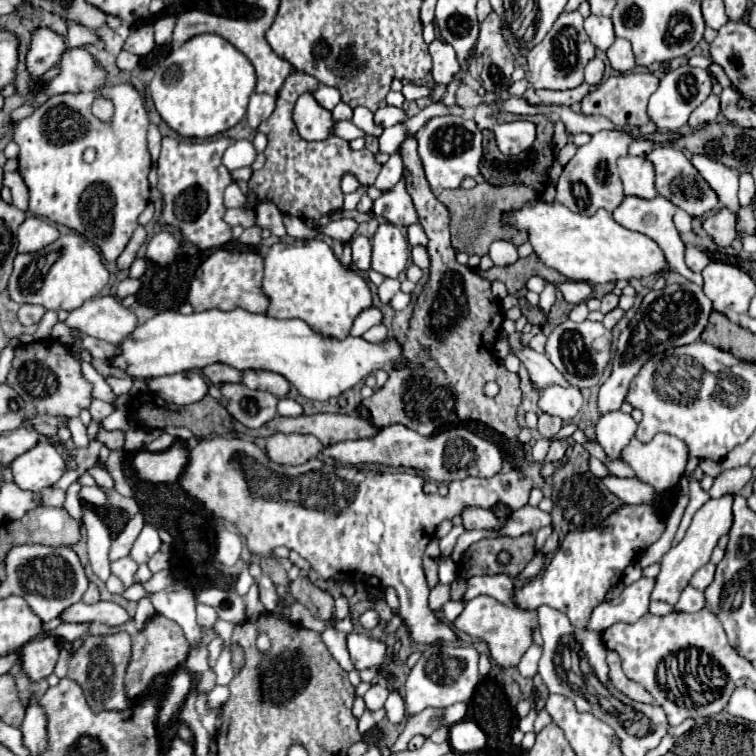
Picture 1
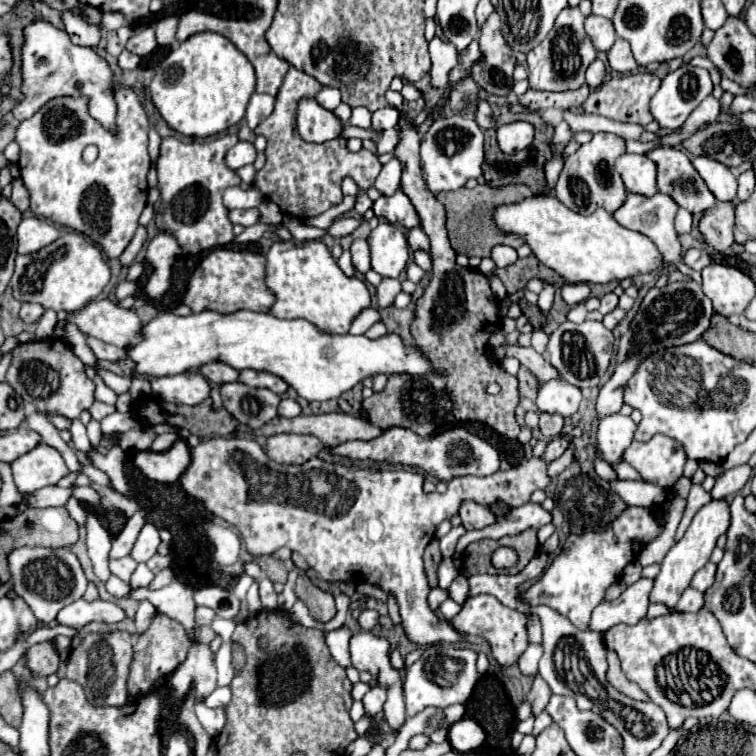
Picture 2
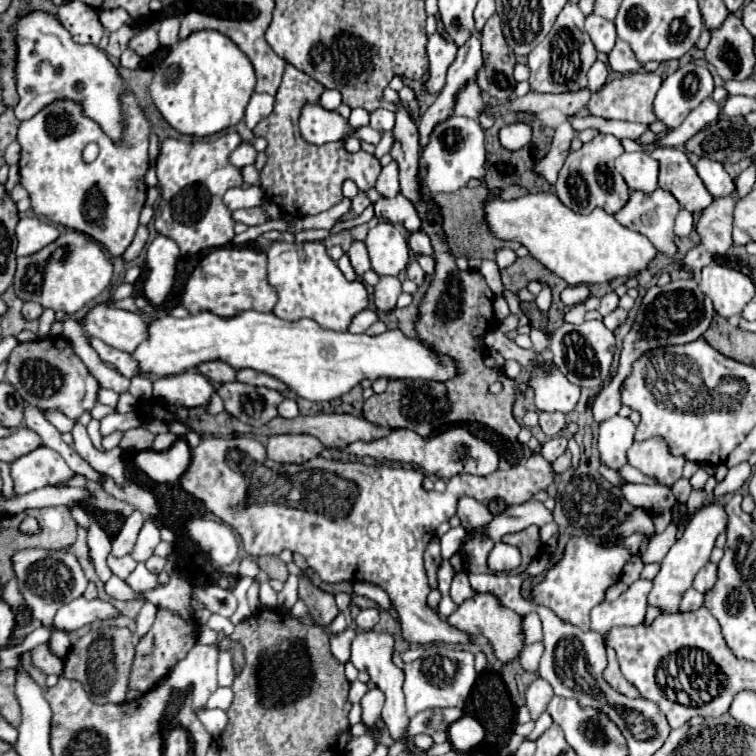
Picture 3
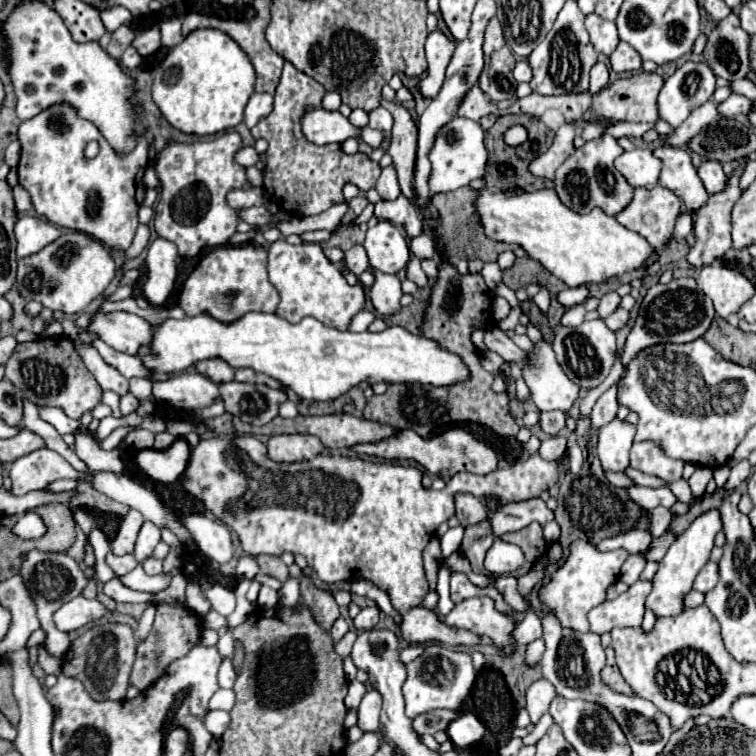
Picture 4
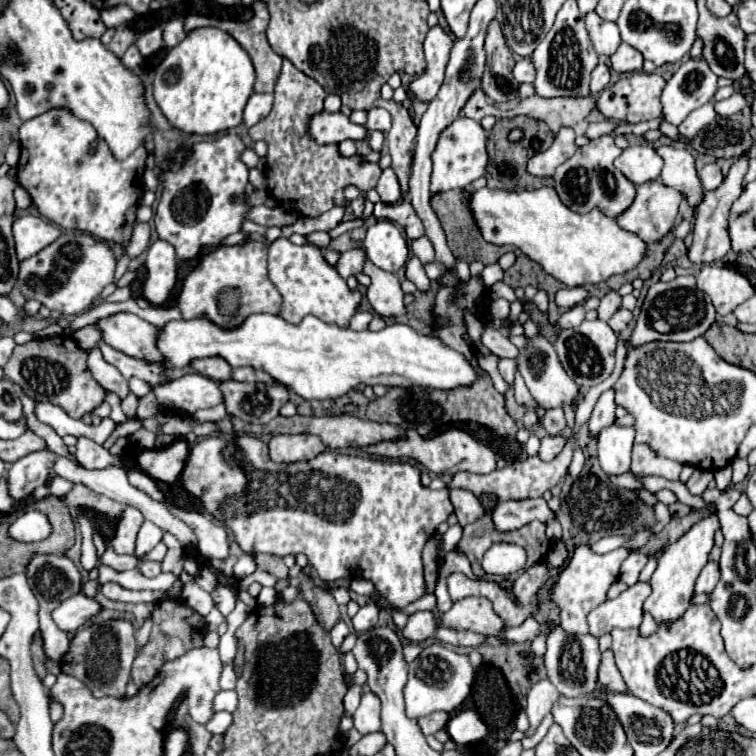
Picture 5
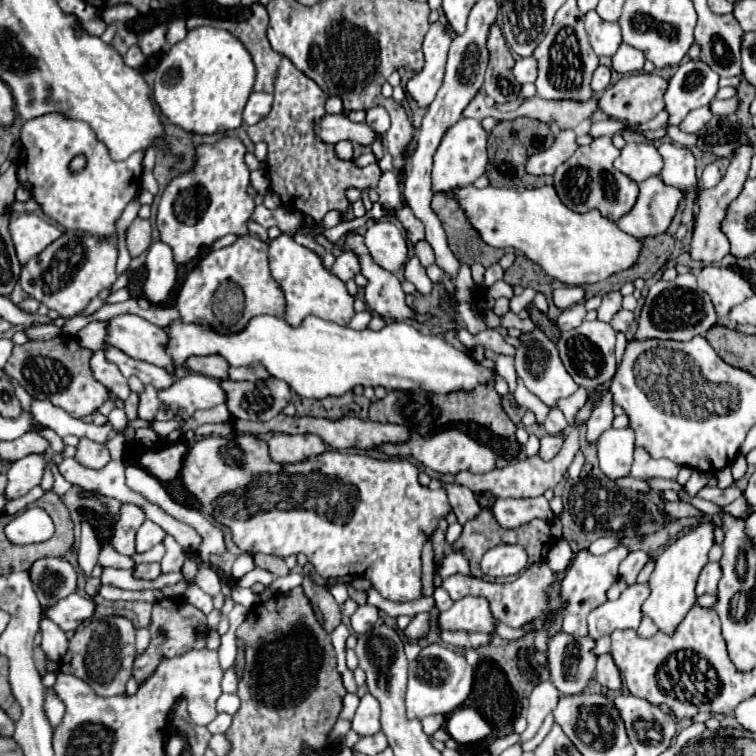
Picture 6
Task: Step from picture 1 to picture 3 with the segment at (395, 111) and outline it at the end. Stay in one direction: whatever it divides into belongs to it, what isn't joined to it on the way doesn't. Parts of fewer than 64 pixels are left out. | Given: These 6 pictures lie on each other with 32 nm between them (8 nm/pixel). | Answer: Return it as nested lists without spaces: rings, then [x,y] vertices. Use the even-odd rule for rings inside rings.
[[[376,110],[370,114],[370,126],[376,128],[378,132],[392,130],[394,124],[396,124],[396,114],[390,110]]]

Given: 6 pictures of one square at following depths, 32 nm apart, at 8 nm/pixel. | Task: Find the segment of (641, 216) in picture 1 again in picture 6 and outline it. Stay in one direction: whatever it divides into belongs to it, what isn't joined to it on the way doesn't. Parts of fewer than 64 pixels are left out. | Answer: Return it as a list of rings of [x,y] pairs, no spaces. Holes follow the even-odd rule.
[[[652,176],[640,184],[636,204],[618,220],[618,226],[636,238],[660,236],[672,224],[682,198],[680,190],[666,186],[660,176]]]

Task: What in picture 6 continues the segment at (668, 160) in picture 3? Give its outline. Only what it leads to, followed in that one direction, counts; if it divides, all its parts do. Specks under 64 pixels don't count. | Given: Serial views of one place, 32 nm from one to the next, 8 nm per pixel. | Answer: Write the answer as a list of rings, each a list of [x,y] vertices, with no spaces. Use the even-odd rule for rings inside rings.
[[[660,144],[658,152],[664,158],[664,168],[660,172],[660,178],[664,184],[674,186],[682,190],[684,194],[690,194],[694,190],[700,192],[696,166],[694,166],[694,154],[688,148],[678,144]]]

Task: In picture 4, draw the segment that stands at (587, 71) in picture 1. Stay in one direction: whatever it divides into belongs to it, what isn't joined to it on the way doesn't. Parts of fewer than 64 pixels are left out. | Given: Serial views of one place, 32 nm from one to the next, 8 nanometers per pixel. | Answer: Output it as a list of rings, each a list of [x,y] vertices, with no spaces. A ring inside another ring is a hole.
[[[596,62],[590,70],[590,92],[596,94],[608,84],[608,68],[602,62]]]

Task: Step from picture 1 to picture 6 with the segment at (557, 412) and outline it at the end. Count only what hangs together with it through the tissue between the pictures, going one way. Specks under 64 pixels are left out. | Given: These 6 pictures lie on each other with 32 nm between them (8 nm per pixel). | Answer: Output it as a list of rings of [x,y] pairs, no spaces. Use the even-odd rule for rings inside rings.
[[[538,328],[532,334],[522,334],[520,338],[522,338],[522,346],[516,348],[514,362],[516,362],[516,372],[524,380],[526,388],[534,396],[538,396],[548,408],[554,408],[560,398],[570,398],[578,390],[578,386],[572,380],[572,376],[564,370],[556,346]]]

